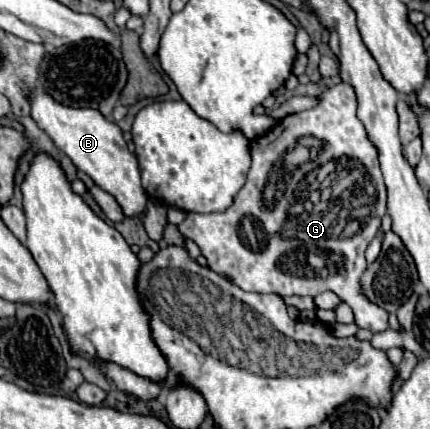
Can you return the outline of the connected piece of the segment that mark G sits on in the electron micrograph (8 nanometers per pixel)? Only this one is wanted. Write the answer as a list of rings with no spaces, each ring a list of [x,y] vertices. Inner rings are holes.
[[[338,83],[334,87],[328,87],[324,89],[320,95],[318,95],[318,105],[306,109],[306,111],[300,111],[300,113],[294,113],[294,115],[288,115],[284,117],[278,125],[274,125],[274,129],[270,129],[266,135],[258,137],[252,141],[250,145],[250,153],[252,153],[252,167],[250,167],[250,173],[248,173],[248,179],[246,179],[246,185],[236,193],[232,205],[222,211],[222,213],[188,213],[186,219],[178,225],[180,233],[186,237],[186,239],[192,239],[202,255],[208,259],[208,267],[212,271],[216,271],[218,275],[224,275],[228,281],[236,283],[236,287],[244,289],[244,291],[256,291],[256,293],[280,293],[280,295],[318,295],[320,291],[334,291],[344,303],[348,303],[352,309],[354,309],[354,315],[356,315],[356,325],[360,329],[368,329],[370,333],[382,333],[386,329],[390,329],[388,325],[388,313],[370,303],[362,293],[360,293],[360,277],[366,269],[366,259],[364,259],[364,251],[368,247],[368,243],[376,237],[376,233],[380,231],[380,221],[386,213],[386,187],[384,187],[384,179],[382,179],[382,173],[380,173],[380,163],[376,159],[376,147],[372,147],[372,141],[368,139],[368,133],[364,131],[364,125],[360,123],[358,115],[356,115],[356,93],[352,91],[352,87],[348,87],[348,83]],[[300,139],[314,139],[316,145],[310,147],[310,153],[308,153],[308,159],[298,163],[292,171],[284,171],[284,155],[290,153],[298,143]]]

